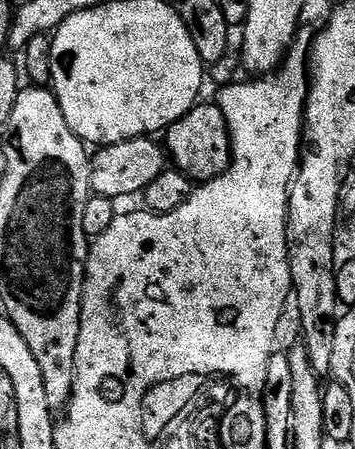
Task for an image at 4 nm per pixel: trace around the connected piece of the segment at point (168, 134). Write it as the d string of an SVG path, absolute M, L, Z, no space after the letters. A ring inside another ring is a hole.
M217 104L194 106L180 120L176 120L164 132L164 150L173 169L185 174L194 184L210 182L230 167L230 133Z

